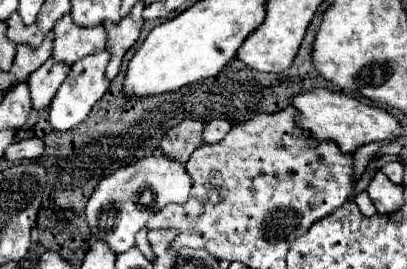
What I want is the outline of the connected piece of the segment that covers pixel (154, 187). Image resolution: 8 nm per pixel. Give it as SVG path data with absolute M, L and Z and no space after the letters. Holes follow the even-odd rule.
M160 151L158 155L148 155L128 167L114 171L112 175L104 177L92 197L86 203L86 219L94 239L108 243L112 253L128 251L136 245L136 233L146 227L146 221L156 211L164 209L168 203L186 203L190 195L190 177L182 163L176 163L164 157ZM158 197L158 209L154 209L154 199Z

